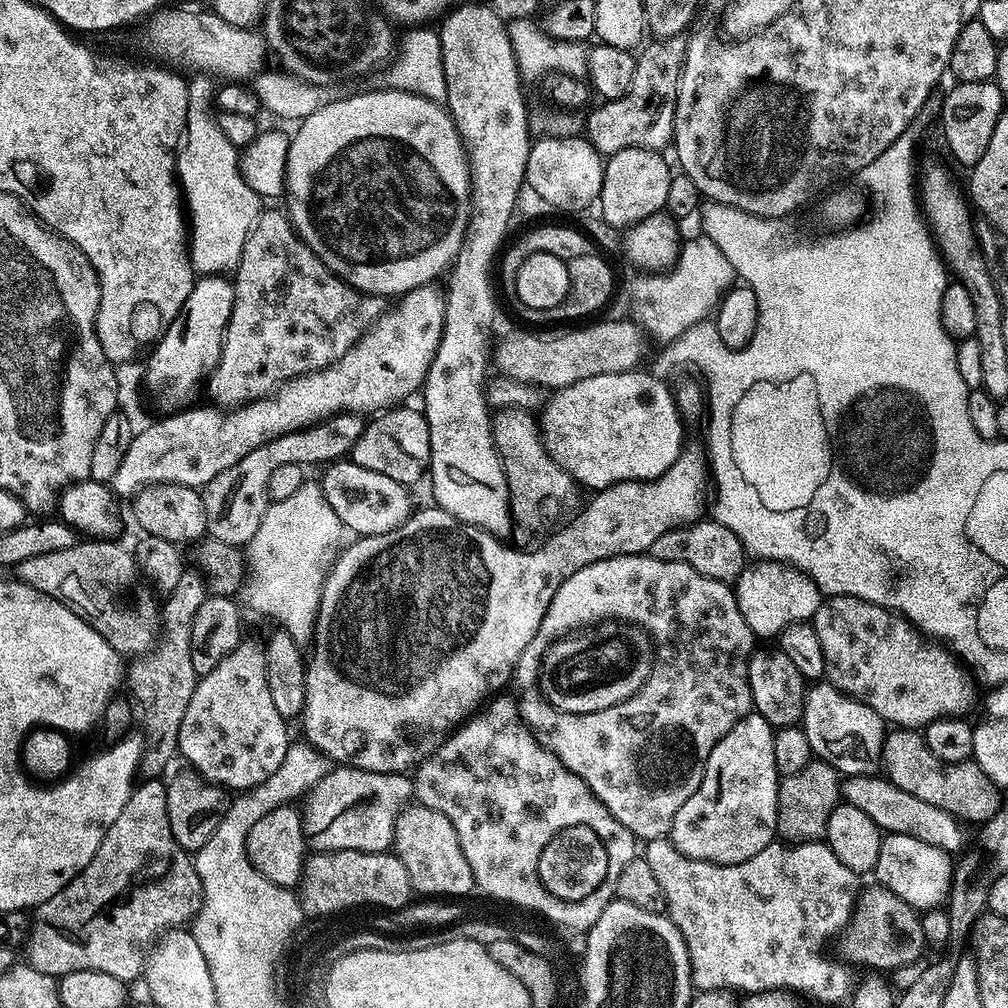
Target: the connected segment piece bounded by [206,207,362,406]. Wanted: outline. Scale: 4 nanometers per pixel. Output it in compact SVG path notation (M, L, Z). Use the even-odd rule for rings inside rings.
M265 207L254 222L242 246L240 261L234 269L234 306L228 328L224 332L222 354L206 388L220 406L239 406L269 395L270 390L292 380L316 372L340 358L362 335L356 325L358 293L346 281L339 280L300 240L292 229L287 211Z

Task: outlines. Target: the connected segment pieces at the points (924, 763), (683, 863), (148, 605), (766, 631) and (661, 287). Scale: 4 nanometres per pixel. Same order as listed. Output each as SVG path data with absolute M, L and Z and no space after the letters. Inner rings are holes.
M896 728L889 731L884 738L882 768L885 768L883 771L887 779L891 780L894 786L906 790L906 794L914 794L914 798L922 798L922 802L930 802L930 806L938 806L938 810L946 810L961 822L969 820L973 826L979 826L994 818L994 814L998 814L1000 809L1002 789L999 784L991 780L986 770L982 770L982 766L976 764L975 759L963 760L957 764L942 762L925 746L924 737L919 731L910 728Z
M661 838L659 840L647 841L643 845L642 855L646 862L650 862L650 870L654 870L654 878L658 878L658 886L662 886L666 901L666 914L672 919L674 926L678 926L678 930L688 947L688 957L692 967L693 989L700 992L714 992L717 990L737 990L736 988L742 988L744 990L743 993L751 994L753 992L787 986L793 990L809 988L820 1000L836 1000L847 990L847 970L849 971L849 969L843 963L840 963L841 965L831 964L826 957L820 956L819 948L820 943L824 940L824 936L832 934L834 936L847 925L849 917L852 916L852 909L855 907L856 898L862 891L862 883L860 884L861 877L858 873L850 870L850 866L842 866L842 862L838 862L837 856L834 855L834 850L830 850L827 843L809 842L807 844L792 844L789 846L784 842L773 842L766 845L758 854L754 854L754 858L746 858L746 862L711 864L705 860L692 860L689 856L682 855L672 845L671 839Z
M92 538L87 542L77 542L73 548L38 554L34 558L18 562L14 566L14 576L20 583L62 602L71 612L78 614L78 618L82 618L93 630L102 634L102 638L106 638L108 645L115 652L119 652L121 657L128 658L134 652L145 653L157 639L158 604L152 601L153 593L147 587L136 592L138 560L133 553L131 556L120 542Z
M757 559L742 570L734 585L738 610L746 618L753 637L779 637L781 630L794 622L808 622L822 603L820 588L801 568L783 560ZM756 563L756 564L752 564Z
M703 234L685 241L680 248L676 263L670 271L650 274L640 280L634 296L633 321L659 343L665 344L681 336L698 321L707 319L719 305L723 295L733 287L736 275L722 250Z

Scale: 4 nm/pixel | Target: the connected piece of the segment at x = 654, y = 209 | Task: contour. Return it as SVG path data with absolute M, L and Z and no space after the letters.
M627 148L607 157L598 209L610 227L626 230L647 216L657 215L665 207L674 172L662 157L660 152L649 148Z

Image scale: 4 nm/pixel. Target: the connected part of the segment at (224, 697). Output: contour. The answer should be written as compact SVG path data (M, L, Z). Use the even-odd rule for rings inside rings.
M241 642L239 646L225 660L218 662L218 666L214 666L214 670L210 670L210 674L199 677L196 682L196 689L190 698L190 706L186 706L186 714L182 718L182 726L178 730L178 742L180 743L178 752L181 757L185 756L198 771L202 772L207 781L225 786L227 789L247 790L256 788L270 778L270 774L274 774L274 770L278 770L278 766L282 766L282 758L286 758L286 750L290 743L288 737L289 725L282 718L282 714L278 714L278 710L274 710L274 698L270 698L270 686L268 685L268 662L264 657L265 649L256 644L248 644Z

